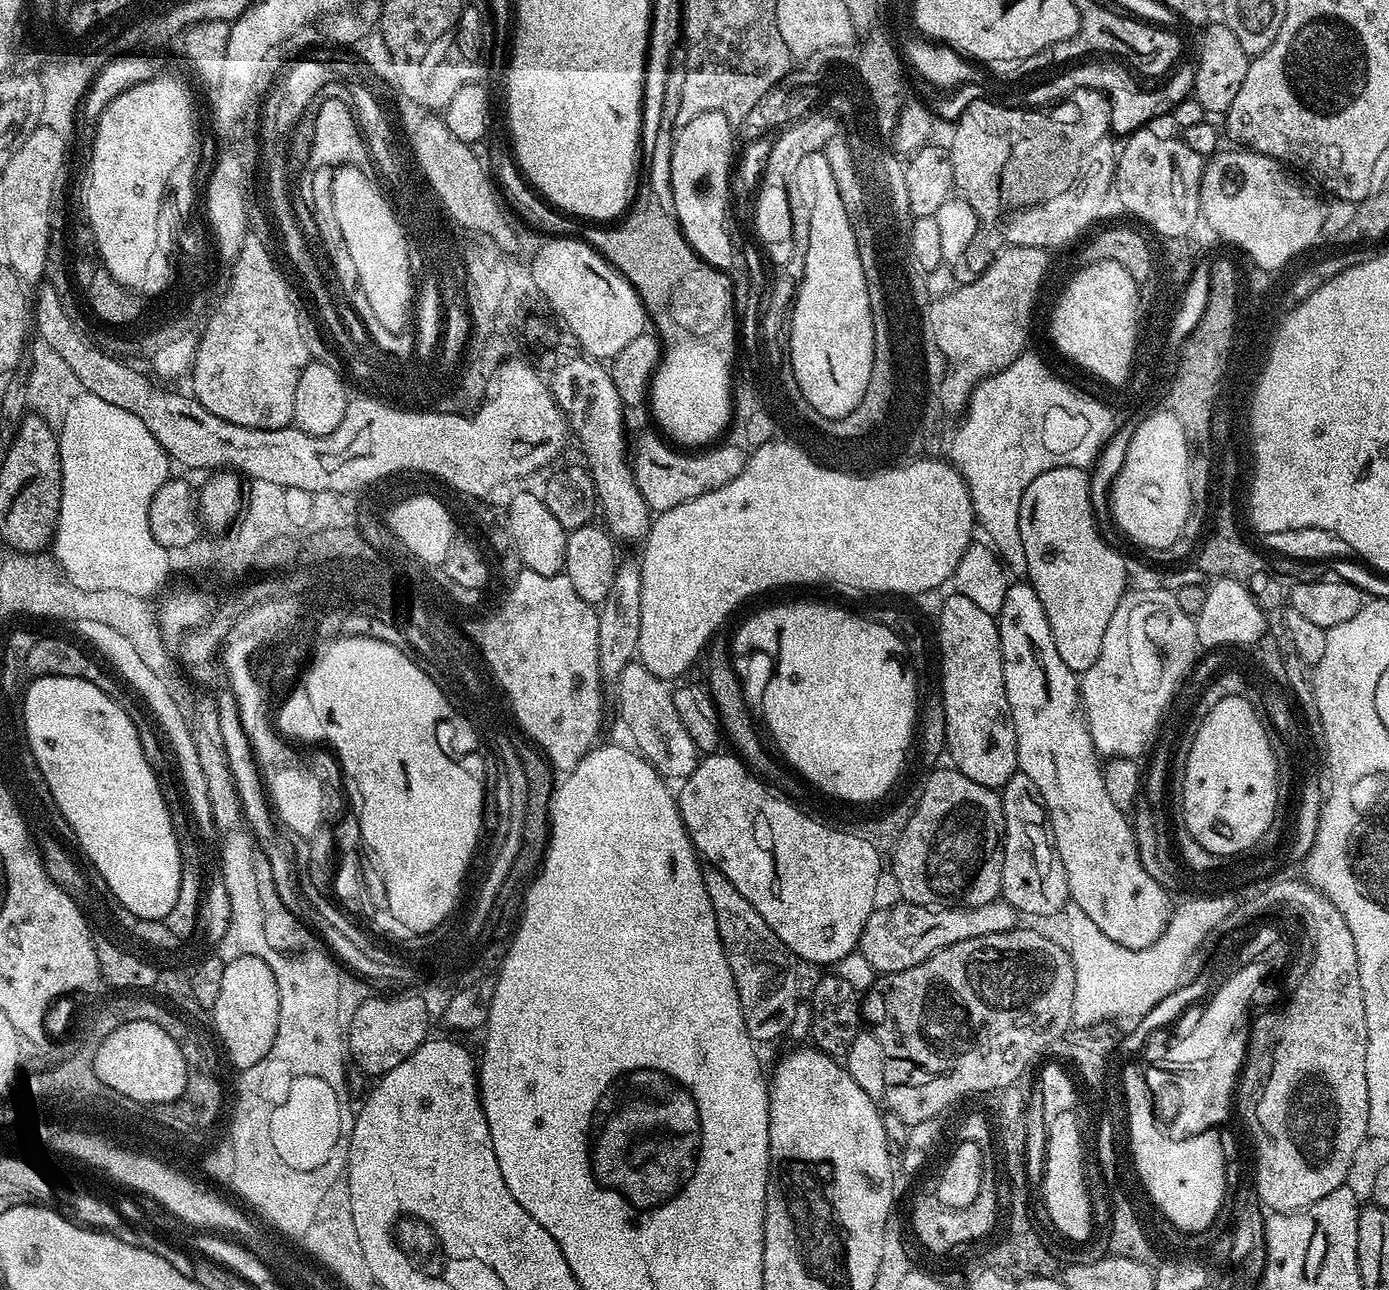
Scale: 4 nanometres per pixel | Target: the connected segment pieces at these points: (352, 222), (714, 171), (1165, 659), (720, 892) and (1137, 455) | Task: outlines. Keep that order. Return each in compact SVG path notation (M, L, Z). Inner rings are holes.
M337 167L331 173L334 216L350 252L350 262L354 262L358 270L360 286L366 290L370 310L374 310L374 318L382 322L386 330L404 332L412 312L412 278L414 282L414 260L409 255L407 234L392 200L380 193L381 185L372 184L362 169L354 167Z
M717 112L698 114L675 133L670 158L670 182L674 194L674 210L684 237L694 251L708 264L721 270L738 260L727 233L726 216L730 211L730 166L732 164L733 121Z
M1142 590L1141 592L1125 591L1124 597L1118 602L1118 610L1114 610L1114 618L1110 618L1110 626L1106 626L1106 638L1102 638L1102 654L1098 654L1098 662L1090 666L1079 677L1080 702L1082 705L1082 719L1088 725L1088 733L1094 742L1097 753L1104 758L1115 758L1121 756L1127 760L1140 758L1140 755L1148 748L1148 743L1156 736L1156 727L1160 724L1160 719L1164 716L1164 711L1168 708L1168 703L1172 700L1172 695L1176 692L1176 687L1180 684L1180 679L1192 668L1192 659L1198 653L1198 641L1196 638L1196 622L1191 615L1182 610L1178 604L1175 592L1160 590Z
M704 868L706 894L710 894L710 904L714 906L714 918L718 922L718 934L722 938L722 946L726 958L730 962L730 970L734 974L734 982L738 986L738 998L742 1006L742 1018L746 1022L746 1030L753 1041L776 1040L788 1031L790 1022L794 1020L796 997L797 961L792 952L766 926L766 918L738 894L738 886L726 878L716 868Z
M1152 411L1132 432L1128 440L1128 449L1124 452L1124 461L1120 464L1120 473L1112 484L1112 512L1116 515L1116 524L1133 540L1133 545L1168 544L1180 531L1188 504L1188 490L1185 484L1185 456L1183 436L1180 426L1172 416L1156 416Z

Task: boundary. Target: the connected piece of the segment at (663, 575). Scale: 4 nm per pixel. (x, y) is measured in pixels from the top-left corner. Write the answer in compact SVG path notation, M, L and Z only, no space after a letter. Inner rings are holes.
M769 439L764 442L761 448L753 447L751 449L750 455L746 460L746 467L742 474L738 474L738 478L734 478L734 482L726 482L726 486L722 486L718 490L713 492L707 492L702 494L698 498L694 498L690 502L682 502L682 506L674 506L670 510L659 513L653 519L652 527L649 528L646 539L643 541L642 547L644 547L644 556L639 557L640 569L642 570L642 634L640 635L640 650L638 653L639 663L646 666L646 670L650 670L650 674L654 674L658 678L667 680L669 682L675 681L675 676L680 676L692 663L695 662L699 656L709 647L710 641L713 636L717 635L721 631L720 623L739 606L743 600L748 600L751 596L756 596L759 592L764 592L767 588L776 588L779 584L814 584L814 586L819 585L825 576L830 578L844 578L848 584L853 585L863 585L870 588L880 588L887 587L897 590L906 590L913 588L927 588L931 587L932 584L938 583L938 578L946 578L951 581L956 574L956 567L958 562L962 558L962 554L966 554L966 550L973 544L974 536L972 536L972 531L975 533L977 531L978 525L976 523L976 515L974 514L974 506L972 505L972 499L968 493L968 487L966 482L961 478L960 471L954 467L947 459L944 460L924 460L925 458L916 458L911 462L908 462L905 472L888 472L887 474L873 474L870 477L866 476L855 476L854 474L833 474L833 472L826 472L823 466L816 464L812 461L808 464L810 458L806 458L805 455L800 455L797 449L784 448L784 443L775 439Z

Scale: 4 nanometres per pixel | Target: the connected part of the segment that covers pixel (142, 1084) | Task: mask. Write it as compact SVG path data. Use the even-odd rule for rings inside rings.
M134 1021L118 1026L98 1046L92 1070L106 1089L122 1094L125 1101L136 1100L140 1104L172 1106L185 1095L188 1077L186 1058L182 1058L178 1042L170 1038L170 1034L166 1034L166 1030L162 1030L160 1024L154 1022Z

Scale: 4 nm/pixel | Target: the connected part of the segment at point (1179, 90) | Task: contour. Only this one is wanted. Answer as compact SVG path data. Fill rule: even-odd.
M1189 62L1185 68L1177 67L1167 77L1168 84L1162 85L1161 88L1143 88L1139 84L1141 81L1127 67L1124 68L1100 68L1096 72L1096 81L1094 81L1095 89L1108 97L1112 111L1111 131L1117 137L1119 137L1118 135L1120 138L1127 137L1129 134L1137 132L1139 128L1156 122L1152 120L1158 119L1159 116L1167 117L1172 108L1178 106L1178 102L1192 96L1192 87L1196 77L1195 63Z

